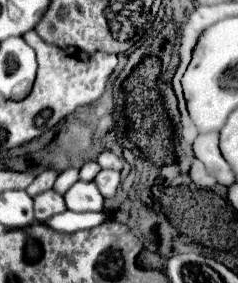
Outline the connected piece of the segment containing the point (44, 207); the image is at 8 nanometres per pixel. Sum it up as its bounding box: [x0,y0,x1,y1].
[34,190,66,222]

